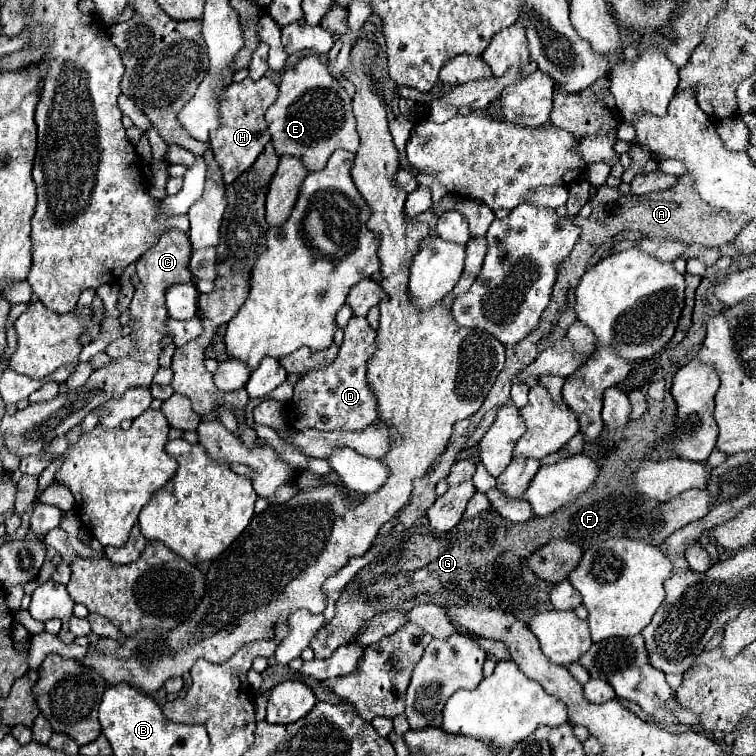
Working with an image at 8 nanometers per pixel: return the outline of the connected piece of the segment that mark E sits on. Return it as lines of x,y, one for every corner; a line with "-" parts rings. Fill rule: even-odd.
306,56
294,68
284,72
278,100
272,104
272,108
268,108
266,122
276,152
280,156
288,154
300,158
310,172
324,168
334,150
342,148
356,152
358,148
352,100
330,76
328,68
318,60
318,56

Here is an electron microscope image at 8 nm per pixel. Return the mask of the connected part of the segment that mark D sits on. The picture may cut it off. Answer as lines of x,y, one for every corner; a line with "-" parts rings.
350,318
346,330
344,330
344,344
340,346
340,352
336,360
320,370
306,372
294,386
294,398
288,406
288,422
290,428
296,432
318,428
318,430
348,430
348,432
360,432
366,430
370,424
378,420
378,400
372,392
372,386
368,384
368,362
376,352
376,336
378,332
368,324
366,318

